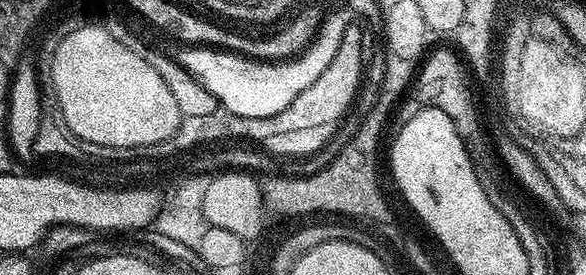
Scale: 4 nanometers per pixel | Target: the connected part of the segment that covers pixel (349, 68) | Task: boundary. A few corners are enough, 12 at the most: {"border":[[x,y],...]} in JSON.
{"border":[[362,29],[278,114],[292,127],[341,121],[364,80]]}

